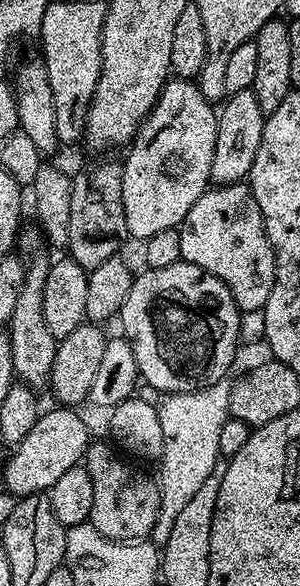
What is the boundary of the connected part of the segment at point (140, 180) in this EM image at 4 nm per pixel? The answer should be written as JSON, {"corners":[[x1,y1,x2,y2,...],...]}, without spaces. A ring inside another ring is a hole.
{"corners":[[177,78,167,79,166,85,162,88,162,92,158,96,156,106,146,116,146,121,142,123,134,139,128,145,126,160,122,164,123,174,123,204,124,204,124,222,126,223,126,231,132,237,139,236,145,238,156,234,160,230,168,230,169,228,178,228,182,223,182,219,188,214,188,210,192,210,192,206,196,206,196,198,200,198,205,194,207,188,211,187,210,171,212,170,212,154,216,154,216,126,218,125,218,114,215,105,206,99,202,91,198,89,194,80,180,80]]}

